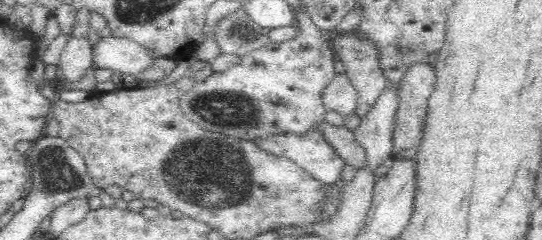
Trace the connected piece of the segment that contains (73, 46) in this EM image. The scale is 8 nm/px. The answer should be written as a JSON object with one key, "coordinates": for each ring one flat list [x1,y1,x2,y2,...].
{"coordinates":[[68,35,68,41,61,53,61,62,58,66,60,81,80,79,91,67,92,41,86,37]]}

